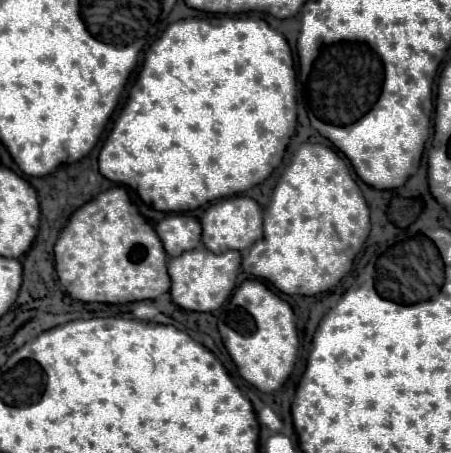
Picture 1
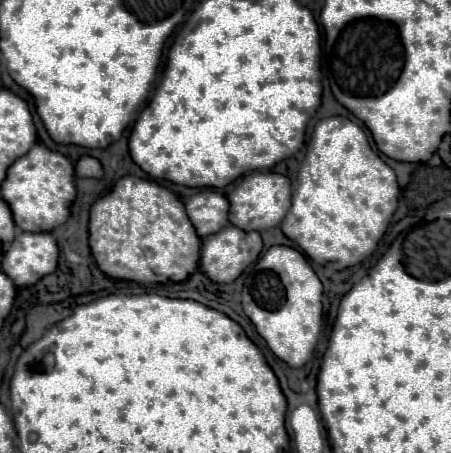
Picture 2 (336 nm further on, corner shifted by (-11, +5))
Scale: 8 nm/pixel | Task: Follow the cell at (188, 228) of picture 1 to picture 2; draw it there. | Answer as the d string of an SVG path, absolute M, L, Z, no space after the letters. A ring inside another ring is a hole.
M203 189L203 191L195 193L185 203L185 211L199 237L207 237L229 223L227 221L229 203L227 203L225 195L211 191L211 189ZM221 215L223 215L223 223L221 223Z

